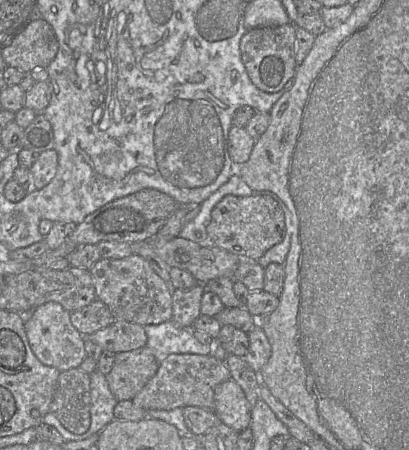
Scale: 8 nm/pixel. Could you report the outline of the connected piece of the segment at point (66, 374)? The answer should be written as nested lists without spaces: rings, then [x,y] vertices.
[[[80,368],[61,372],[49,412],[73,434],[85,433],[91,424],[90,374]]]

